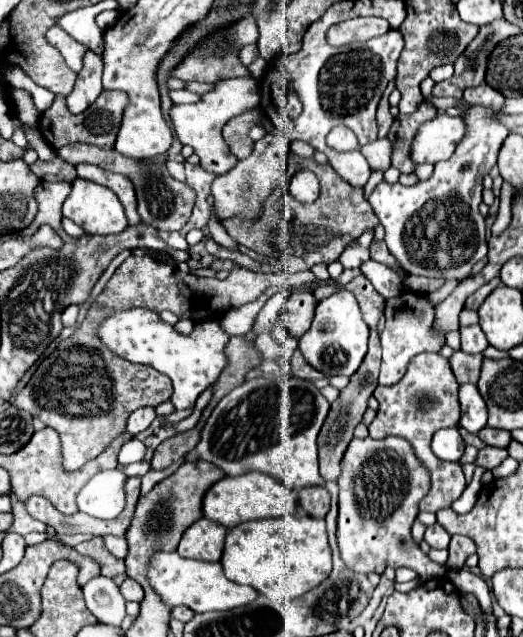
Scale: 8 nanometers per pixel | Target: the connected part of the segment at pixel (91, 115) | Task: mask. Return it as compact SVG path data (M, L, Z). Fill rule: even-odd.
M103 91L87 111L73 115L73 113L67 111L65 97L57 95L53 105L45 113L41 113L41 117L39 117L39 133L43 135L43 139L53 149L65 147L69 143L89 143L89 145L97 145L97 147L103 147L103 149L111 149L115 145L115 137L117 137L119 123L121 123L121 113L123 113L125 105L127 105L125 93Z

